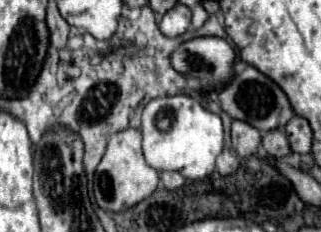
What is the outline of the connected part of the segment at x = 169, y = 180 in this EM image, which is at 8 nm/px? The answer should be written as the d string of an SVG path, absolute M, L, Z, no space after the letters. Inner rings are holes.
M161 172L161 182L163 186L169 190L169 192L175 192L179 190L183 184L185 184L185 178L179 174L179 172Z

